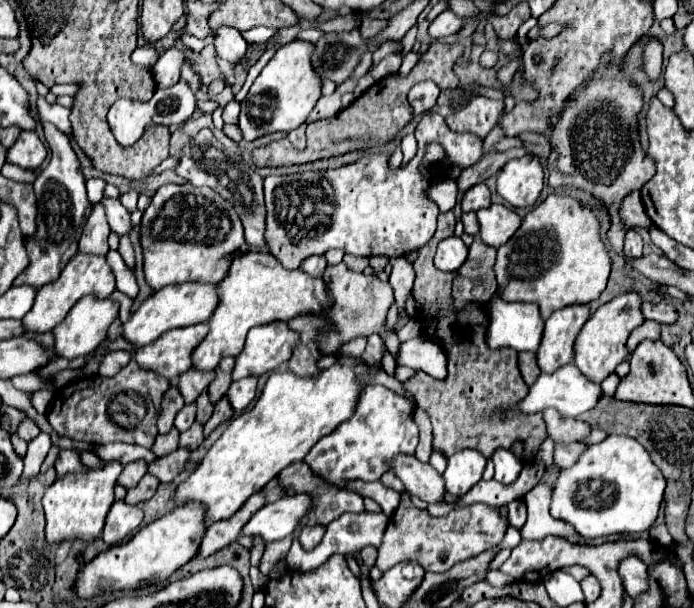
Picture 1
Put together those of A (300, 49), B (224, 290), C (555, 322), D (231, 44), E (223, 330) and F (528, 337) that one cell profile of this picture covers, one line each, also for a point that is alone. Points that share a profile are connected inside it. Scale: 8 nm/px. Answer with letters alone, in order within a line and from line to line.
A
B E
C
D
F

